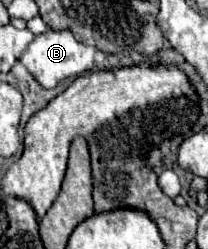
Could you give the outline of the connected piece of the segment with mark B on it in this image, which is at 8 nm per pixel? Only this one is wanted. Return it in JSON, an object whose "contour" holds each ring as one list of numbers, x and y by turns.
{"contour":[[48,30,44,34,38,34,32,40,32,44,22,54,20,62,32,72,32,76,44,88,54,88,56,84,60,84,62,80,66,80,70,76,80,76,84,72,90,72,94,68,94,54,96,54,96,48,86,46,82,42,76,42,76,38,72,36,72,32]]}

